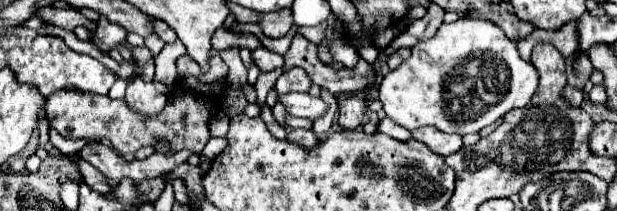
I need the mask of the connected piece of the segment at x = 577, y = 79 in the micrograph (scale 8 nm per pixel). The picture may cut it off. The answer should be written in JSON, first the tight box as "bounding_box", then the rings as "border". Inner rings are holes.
{"bounding_box":[566,54,594,88],"border":[[[572,54],[566,60],[566,72],[568,72],[568,84],[584,88],[584,84],[590,80],[590,74],[594,72],[594,66],[586,54]]]}

